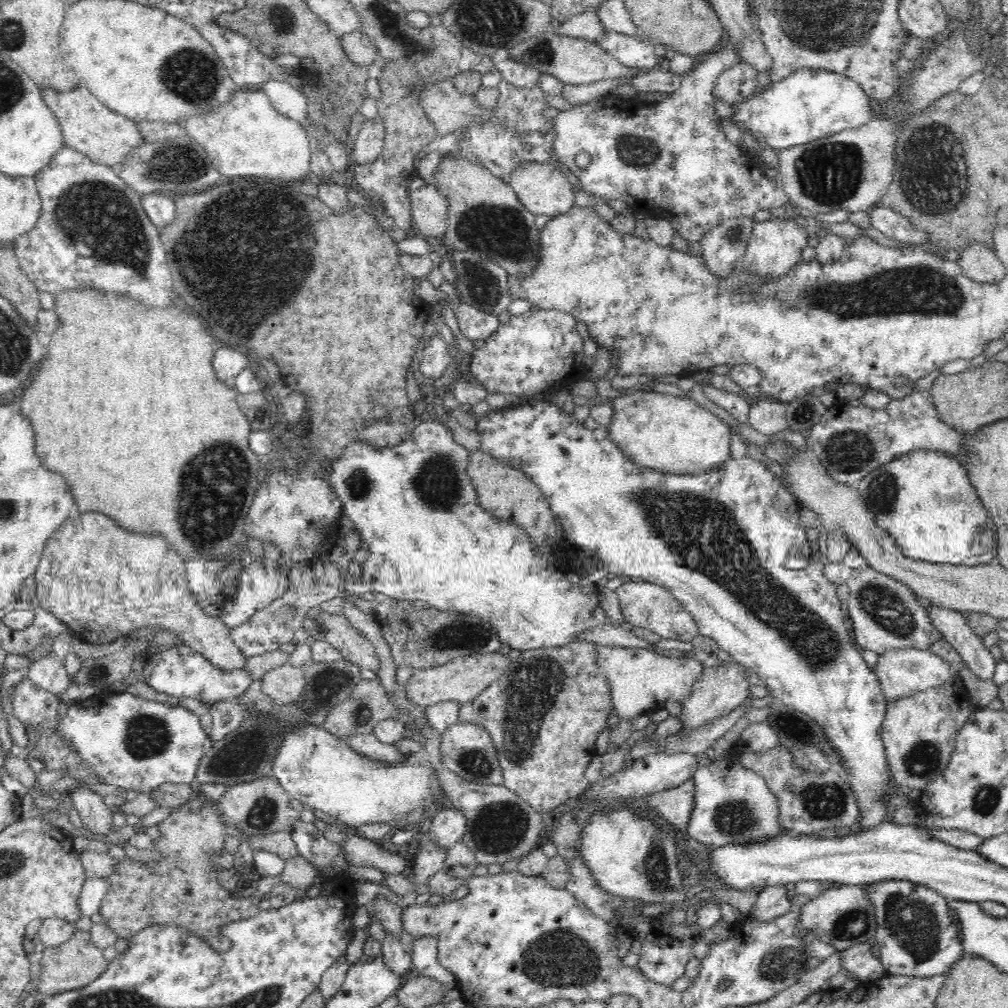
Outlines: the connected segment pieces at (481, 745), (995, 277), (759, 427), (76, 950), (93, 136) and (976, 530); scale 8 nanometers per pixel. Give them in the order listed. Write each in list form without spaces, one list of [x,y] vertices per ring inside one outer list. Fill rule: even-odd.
[[[458,721],[441,734],[442,761],[452,773],[464,781],[482,784],[503,784],[503,771],[494,747],[494,739],[482,723]]]
[[[968,243],[955,259],[961,273],[974,282],[1000,283],[1006,274],[1005,265],[984,243]]]
[[[768,398],[759,399],[752,404],[748,424],[762,435],[773,436],[787,428],[785,415],[787,405]]]
[[[78,928],[66,942],[55,947],[45,947],[41,958],[38,992],[42,996],[54,996],[54,994],[62,994],[68,990],[78,990],[96,980],[109,964],[104,958],[103,951],[92,942],[90,931]]]
[[[80,83],[73,89],[65,91],[56,90],[54,87],[39,87],[39,89],[41,97],[60,123],[63,144],[82,152],[93,162],[117,169],[130,154],[130,150],[143,141],[136,121],[108,108],[84,84]]]
[[[918,447],[916,450],[908,451],[906,454],[900,455],[890,462],[879,466],[874,472],[864,475],[864,478],[857,482],[855,487],[858,488],[862,500],[864,500],[871,517],[875,523],[885,530],[891,537],[896,539],[896,544],[904,555],[921,561],[930,561],[937,563],[950,563],[953,565],[976,566],[995,561],[996,547],[998,544],[996,534],[996,523],[991,520],[988,509],[983,505],[981,498],[978,496],[976,489],[972,486],[967,468],[960,463],[960,459],[948,451],[932,449],[932,447]]]

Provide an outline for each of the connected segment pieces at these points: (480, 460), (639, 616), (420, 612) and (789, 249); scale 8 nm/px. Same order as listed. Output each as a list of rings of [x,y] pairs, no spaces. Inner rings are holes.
[[[480,450],[468,453],[466,472],[474,485],[479,505],[492,516],[522,527],[540,548],[555,547],[556,523],[544,493],[521,470],[512,468]]]
[[[630,581],[618,587],[615,592],[619,598],[619,606],[625,624],[653,631],[662,639],[690,642],[699,635],[698,626],[693,616],[666,587],[652,582]]]
[[[384,597],[379,604],[377,622],[397,667],[414,666],[417,670],[432,668],[446,664],[458,656],[496,652],[503,644],[499,640],[499,633],[474,614],[458,612],[440,614],[437,609],[421,600]]]
[[[772,218],[764,222],[757,222],[740,266],[748,271],[760,273],[762,277],[783,275],[800,262],[800,256],[810,242],[811,236],[808,231],[796,220],[788,220],[788,218]]]

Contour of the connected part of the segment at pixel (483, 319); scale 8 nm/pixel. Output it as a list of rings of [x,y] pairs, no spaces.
[[[446,280],[442,284],[442,290],[448,292],[452,304],[451,309],[454,311],[460,332],[471,340],[475,345],[479,345],[481,340],[488,340],[496,329],[499,327],[498,317],[488,314],[482,310],[474,308],[474,306],[466,304],[463,299],[454,291],[454,286]]]

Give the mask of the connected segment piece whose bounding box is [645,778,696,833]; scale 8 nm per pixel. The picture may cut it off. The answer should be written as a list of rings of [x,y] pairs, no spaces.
[[[692,778],[681,785],[650,793],[645,798],[646,804],[685,833],[694,810],[694,783]]]

